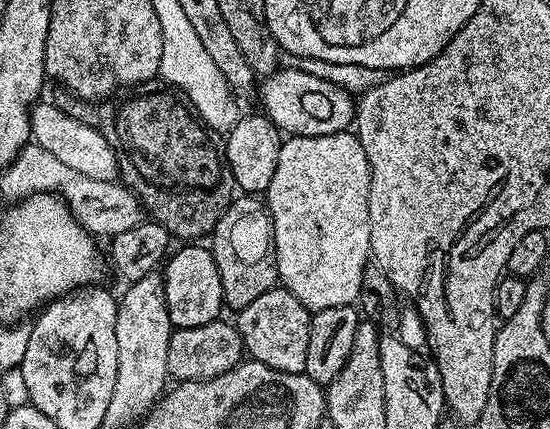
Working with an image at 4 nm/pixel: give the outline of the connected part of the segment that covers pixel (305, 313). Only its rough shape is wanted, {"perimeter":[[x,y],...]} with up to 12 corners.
{"perimeter":[[287,287],[237,312],[245,354],[305,372],[311,314]]}

